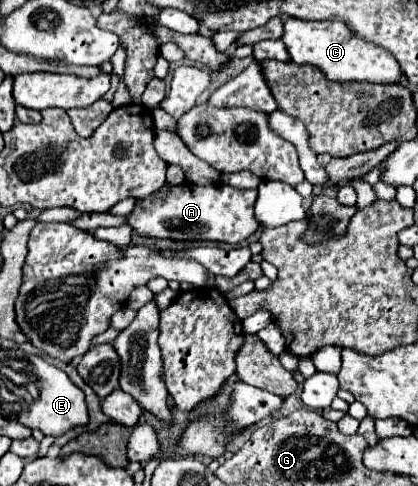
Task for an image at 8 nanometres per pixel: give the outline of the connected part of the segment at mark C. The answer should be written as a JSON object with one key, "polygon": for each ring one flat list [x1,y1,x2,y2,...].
{"polygon":[[287,18,281,36,289,56,297,64,313,64,325,72,329,80,367,80,367,82,399,82,401,70,391,52,381,46,357,38,345,24,329,20,297,20]]}

